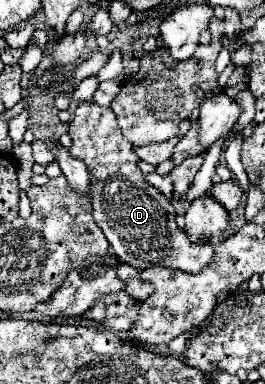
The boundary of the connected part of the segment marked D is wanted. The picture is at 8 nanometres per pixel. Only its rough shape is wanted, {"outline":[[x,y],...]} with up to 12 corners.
{"outline":[[82,103],[70,155],[118,259],[198,275],[172,203],[144,181],[114,111]]}

